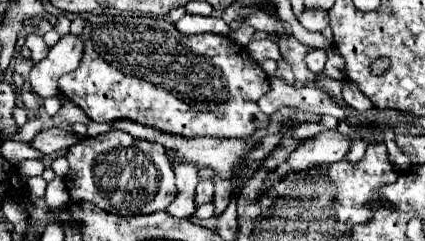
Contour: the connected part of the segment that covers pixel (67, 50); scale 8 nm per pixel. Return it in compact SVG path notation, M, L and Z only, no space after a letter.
M63 35L47 53L47 57L33 65L29 81L39 97L57 95L57 79L79 67L83 59L83 39L77 35Z

